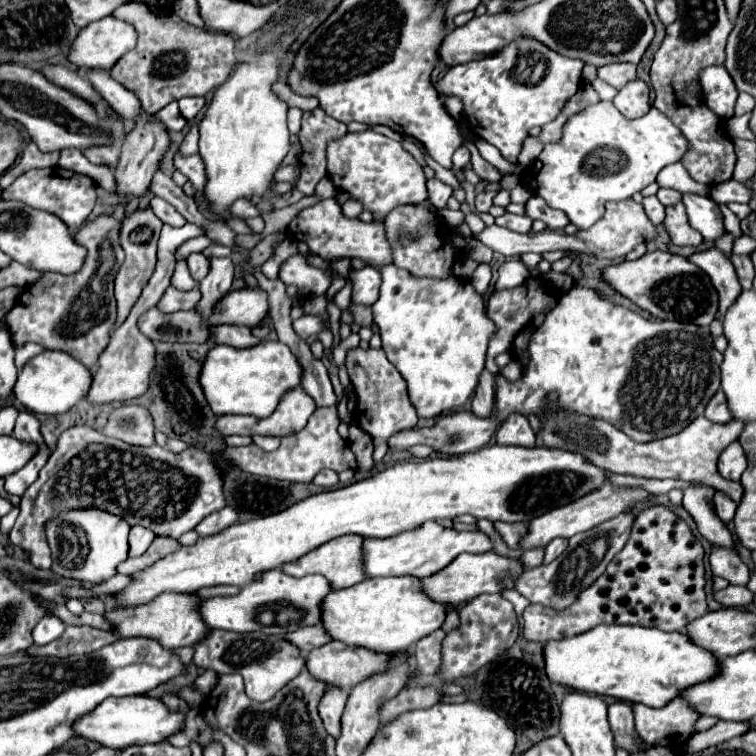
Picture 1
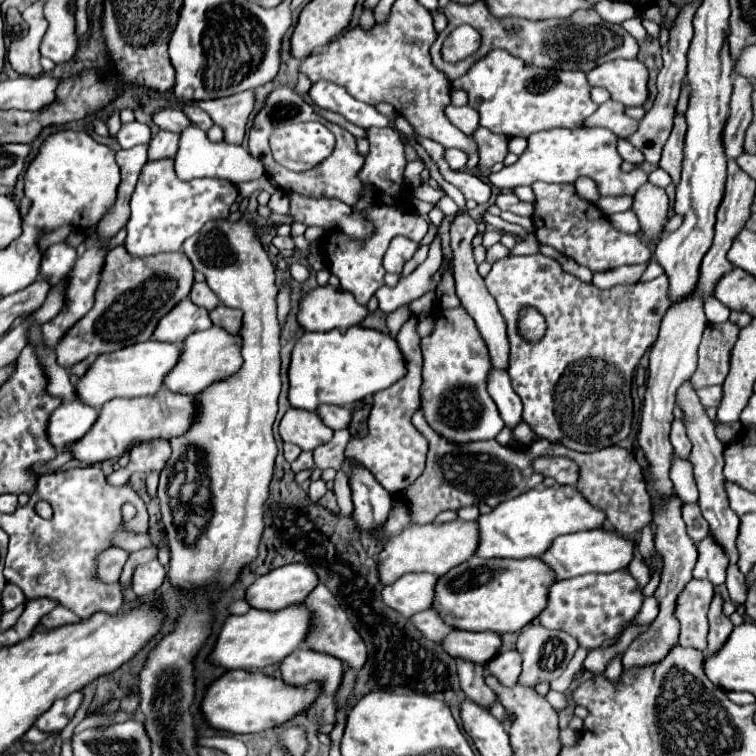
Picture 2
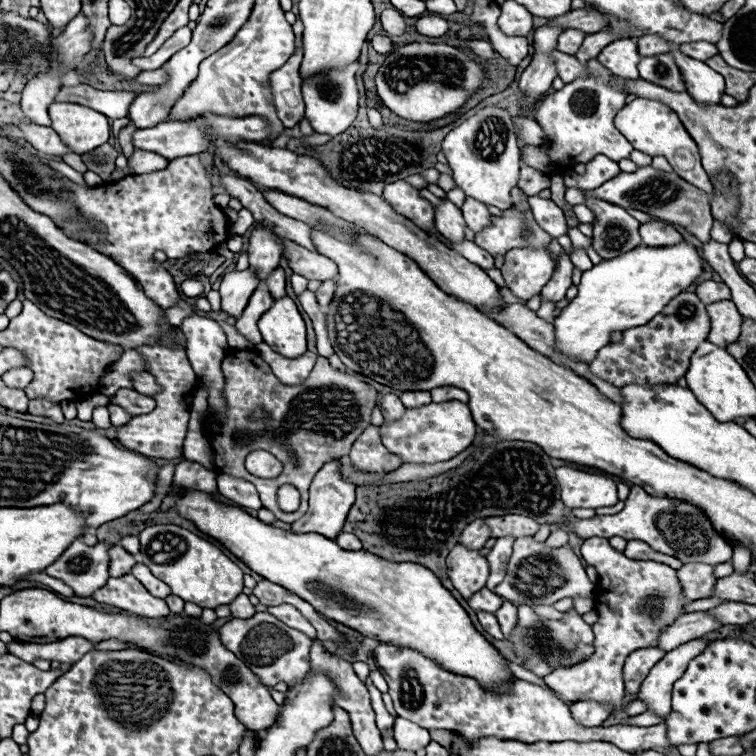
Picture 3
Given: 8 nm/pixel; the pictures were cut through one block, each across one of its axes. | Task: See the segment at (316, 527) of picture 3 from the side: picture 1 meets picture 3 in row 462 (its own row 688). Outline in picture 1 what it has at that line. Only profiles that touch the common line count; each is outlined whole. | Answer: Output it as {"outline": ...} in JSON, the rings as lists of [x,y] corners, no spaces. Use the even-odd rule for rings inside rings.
{"outline":[[[328,686],[322,700],[320,700],[320,718],[324,720],[324,728],[332,734],[332,736],[340,736],[340,718],[344,712],[348,700],[348,692],[336,686]]]}

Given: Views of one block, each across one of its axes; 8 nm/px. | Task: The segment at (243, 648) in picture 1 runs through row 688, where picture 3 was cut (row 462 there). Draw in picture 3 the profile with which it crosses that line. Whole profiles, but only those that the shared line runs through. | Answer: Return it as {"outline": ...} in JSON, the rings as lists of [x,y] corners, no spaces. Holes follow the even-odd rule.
{"outline":[[[256,450],[256,452],[248,454],[248,458],[246,458],[246,470],[250,474],[254,474],[254,476],[260,476],[260,478],[276,478],[280,474],[282,466],[266,450]]]}

